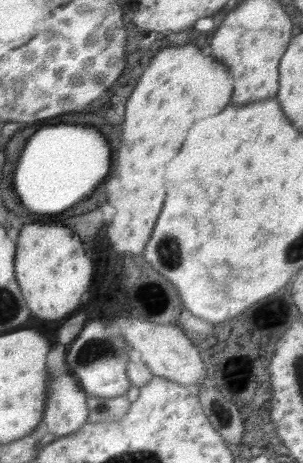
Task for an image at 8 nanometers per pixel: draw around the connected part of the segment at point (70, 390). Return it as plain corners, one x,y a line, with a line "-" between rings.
60,369
51,370
50,398
47,412
42,420
44,432
56,435
56,438
76,432
88,420
88,394
81,388
73,375
67,375

